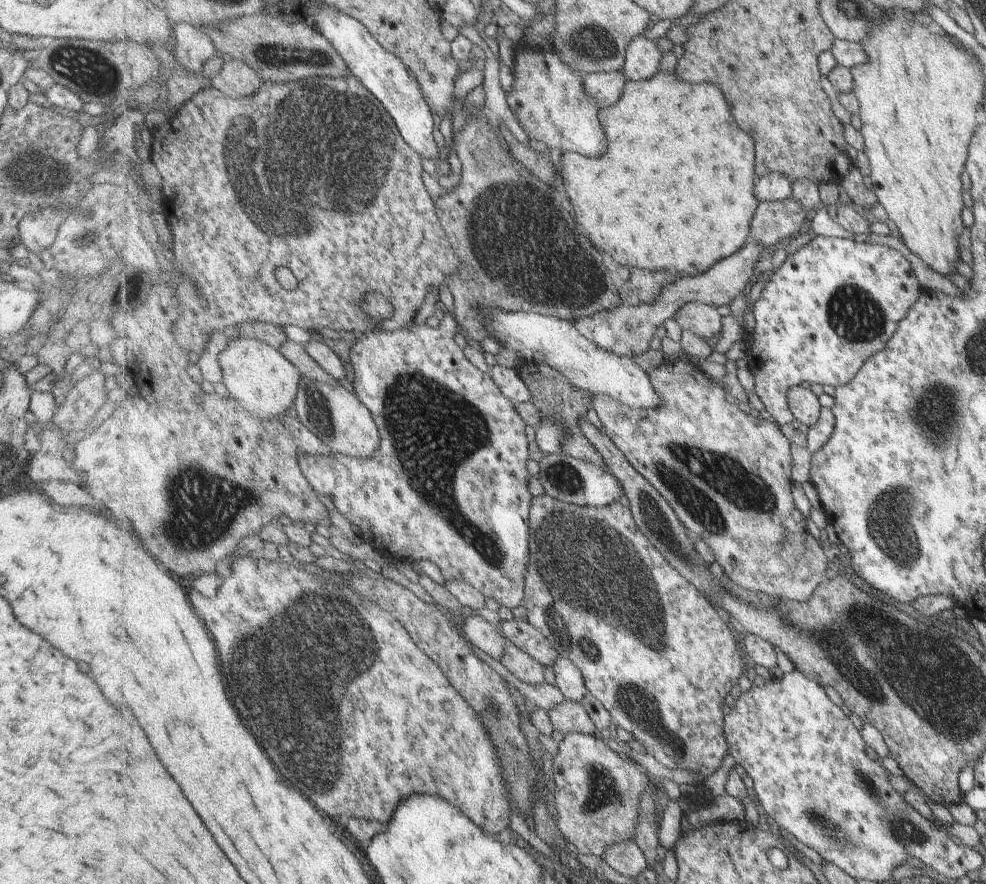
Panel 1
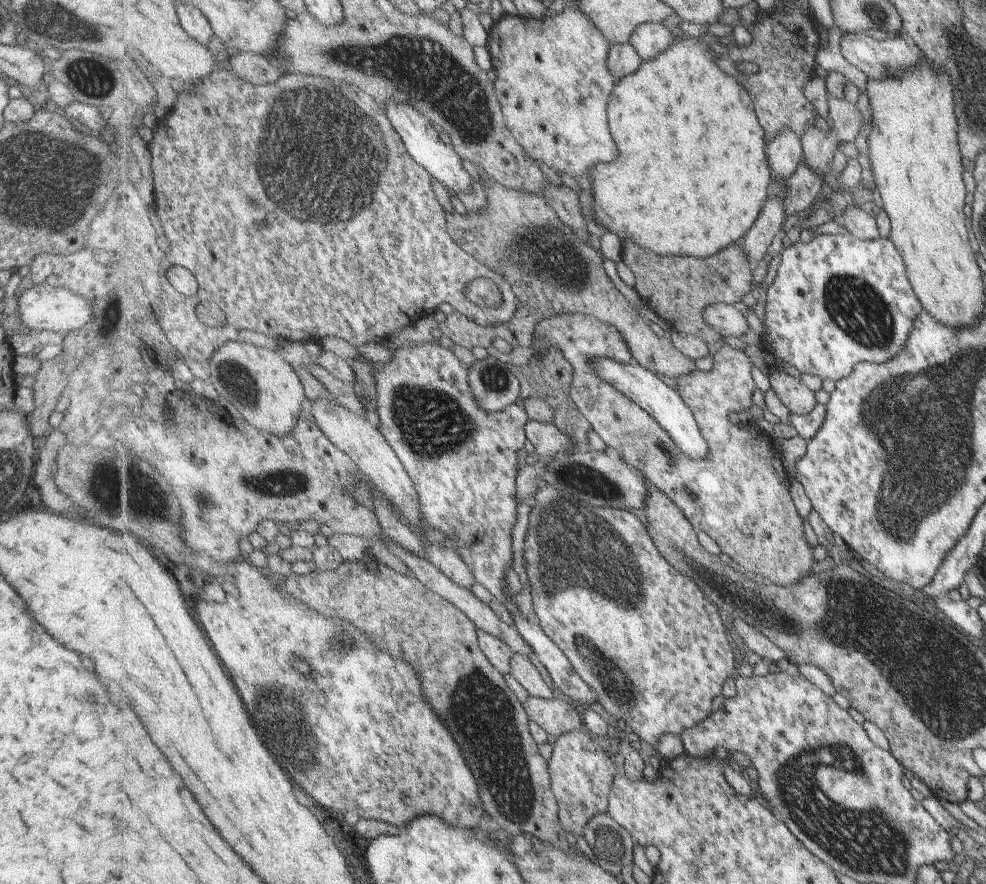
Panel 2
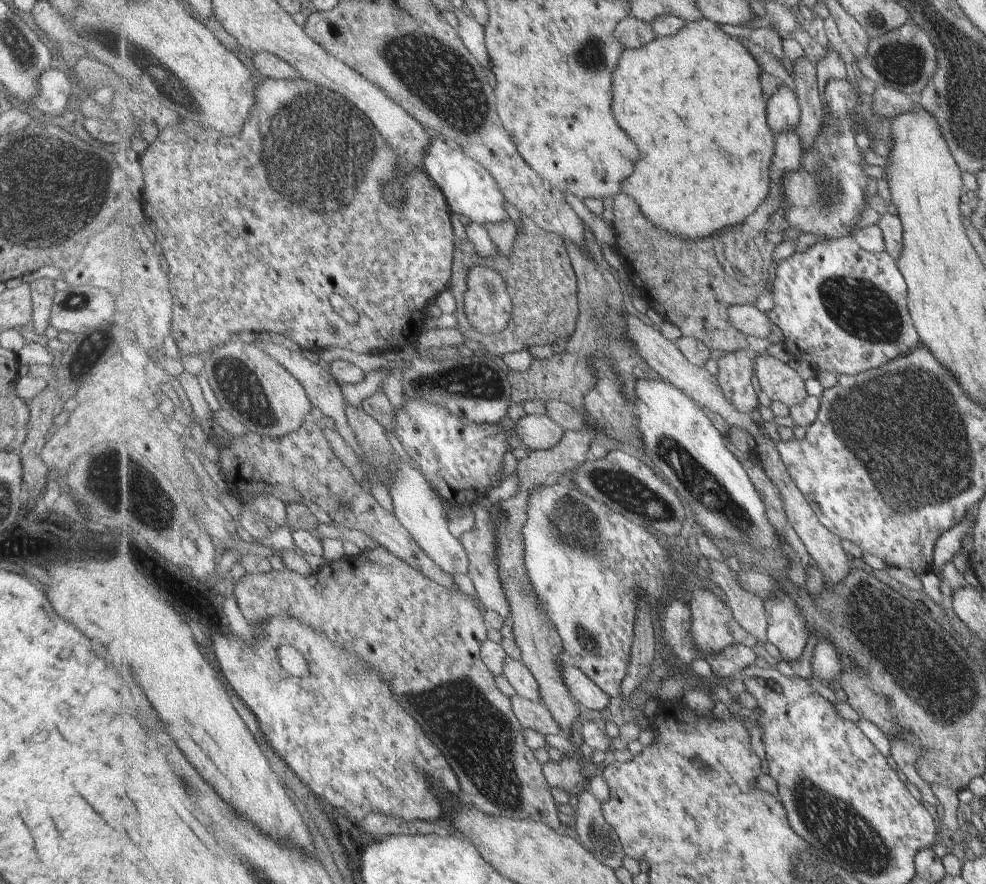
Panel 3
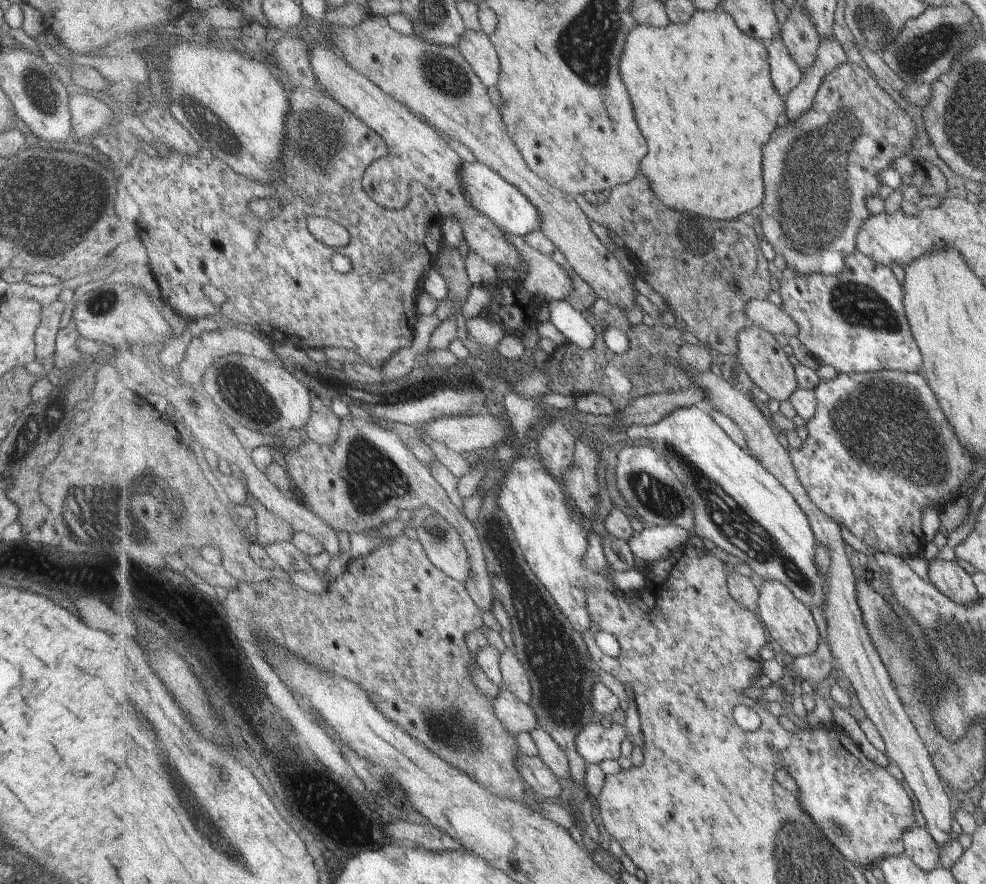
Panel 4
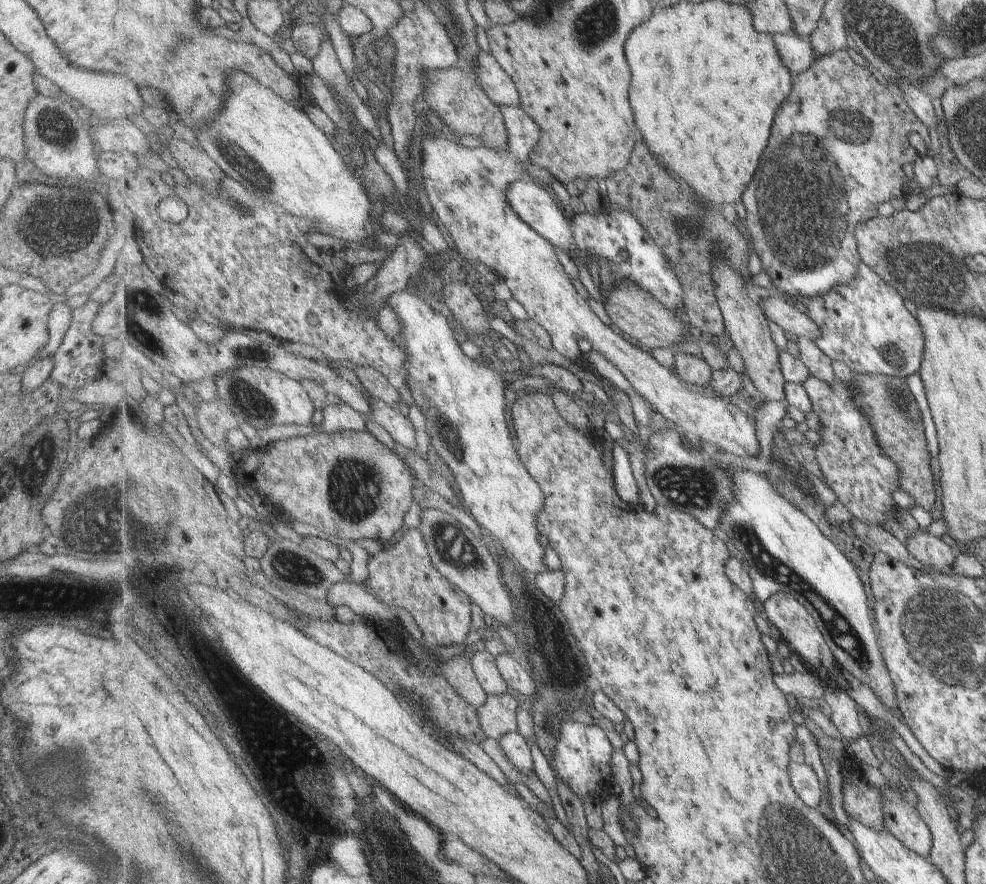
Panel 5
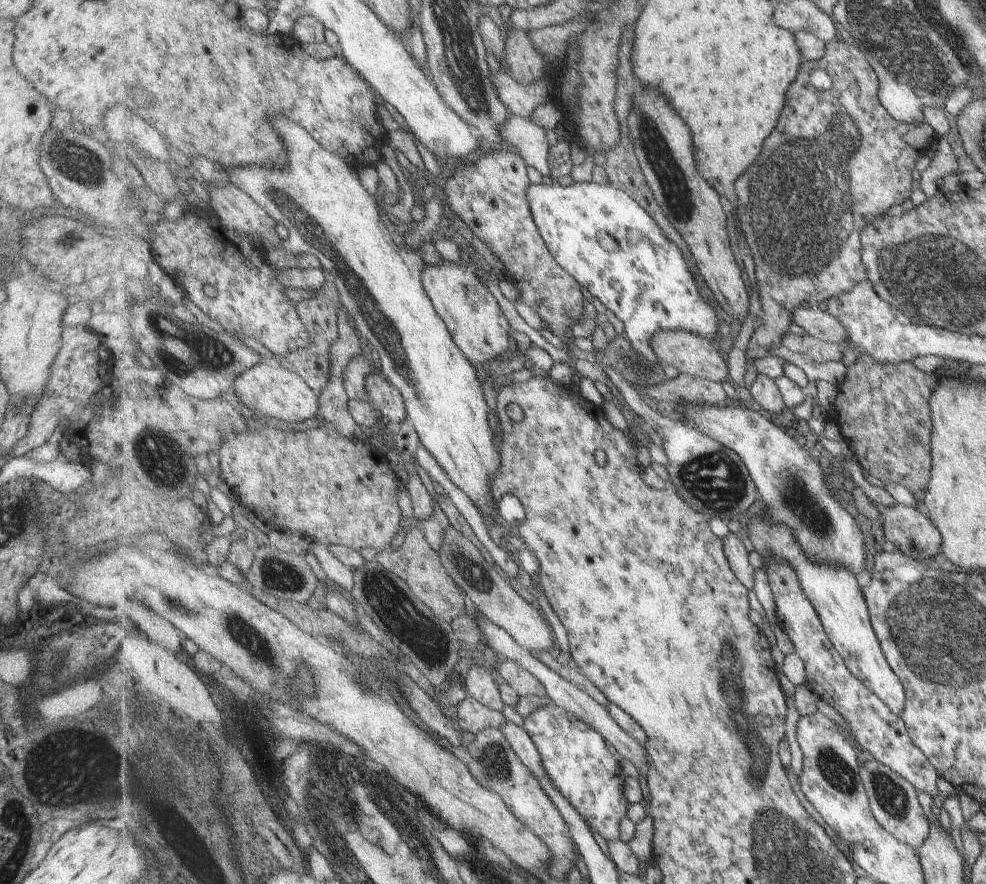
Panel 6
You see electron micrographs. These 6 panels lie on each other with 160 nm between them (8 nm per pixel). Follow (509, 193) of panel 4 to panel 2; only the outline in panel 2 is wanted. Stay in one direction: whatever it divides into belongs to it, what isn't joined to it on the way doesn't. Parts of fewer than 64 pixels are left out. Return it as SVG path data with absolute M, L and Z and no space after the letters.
M387 101L385 108L386 113L392 126L401 135L406 147L410 150L411 156L430 174L443 184L449 192L468 192L471 188L471 176L463 168L462 158L458 151L452 145L447 146L441 136L439 128L431 122L417 107L411 103L402 103L399 101Z

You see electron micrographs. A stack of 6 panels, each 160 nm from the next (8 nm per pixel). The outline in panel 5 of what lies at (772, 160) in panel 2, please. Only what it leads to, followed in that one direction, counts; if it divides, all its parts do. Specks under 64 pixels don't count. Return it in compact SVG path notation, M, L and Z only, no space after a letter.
M791 30L787 34L775 33L773 35L784 66L790 71L791 76L798 76L813 60L808 38L799 38Z

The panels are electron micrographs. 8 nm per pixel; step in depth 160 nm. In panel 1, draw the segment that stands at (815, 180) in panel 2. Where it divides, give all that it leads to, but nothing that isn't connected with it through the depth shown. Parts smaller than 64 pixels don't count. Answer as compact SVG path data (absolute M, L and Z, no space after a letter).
M791 196L789 199L777 201L776 203L770 201L761 202L754 214L750 236L766 248L775 246L777 243L783 245L788 239L797 234L799 226L808 218L801 205Z

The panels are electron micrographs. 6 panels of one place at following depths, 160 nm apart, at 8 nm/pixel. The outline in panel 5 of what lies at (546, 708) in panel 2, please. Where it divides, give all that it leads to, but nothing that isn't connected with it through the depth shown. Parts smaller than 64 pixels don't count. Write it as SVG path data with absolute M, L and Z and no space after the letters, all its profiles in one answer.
M513 694L487 696L487 702L478 707L483 730L489 739L500 740L510 732L519 730L517 714L519 701Z

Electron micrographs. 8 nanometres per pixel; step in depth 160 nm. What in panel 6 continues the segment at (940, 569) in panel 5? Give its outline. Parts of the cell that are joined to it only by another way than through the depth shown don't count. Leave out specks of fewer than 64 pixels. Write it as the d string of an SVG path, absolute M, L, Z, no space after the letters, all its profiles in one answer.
M897 503L880 513L885 539L897 550L919 562L940 553L940 534L923 513Z

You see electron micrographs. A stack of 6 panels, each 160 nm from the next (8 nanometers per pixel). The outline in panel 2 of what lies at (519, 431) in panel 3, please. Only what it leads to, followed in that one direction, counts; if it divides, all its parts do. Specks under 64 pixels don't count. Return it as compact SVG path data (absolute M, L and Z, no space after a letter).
M529 421L526 426L529 442L543 458L550 459L557 453L567 453L575 446L573 438L557 428L553 422L540 423Z

